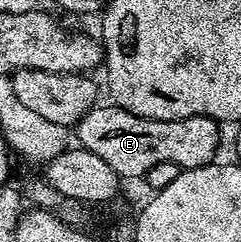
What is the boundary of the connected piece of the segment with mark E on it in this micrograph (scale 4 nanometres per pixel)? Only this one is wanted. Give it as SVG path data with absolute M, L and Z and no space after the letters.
M96 105L77 125L78 146L89 153L97 153L101 161L118 173L120 180L142 180L153 169L153 165L172 163L181 169L203 167L212 162L219 151L220 124L205 117L185 117L173 121L142 119L129 113L124 107Z

